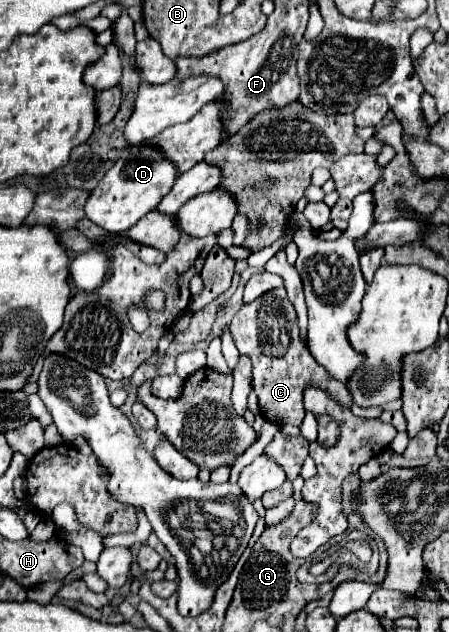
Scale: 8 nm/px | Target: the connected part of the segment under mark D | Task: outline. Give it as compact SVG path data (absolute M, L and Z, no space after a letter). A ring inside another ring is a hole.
M147 145L127 147L121 159L91 191L85 203L85 217L109 233L127 231L143 215L153 211L155 205L159 205L159 201L163 199L167 189L171 189L175 179L177 179L175 167L167 163L167 159L163 159L155 147L147 147Z

